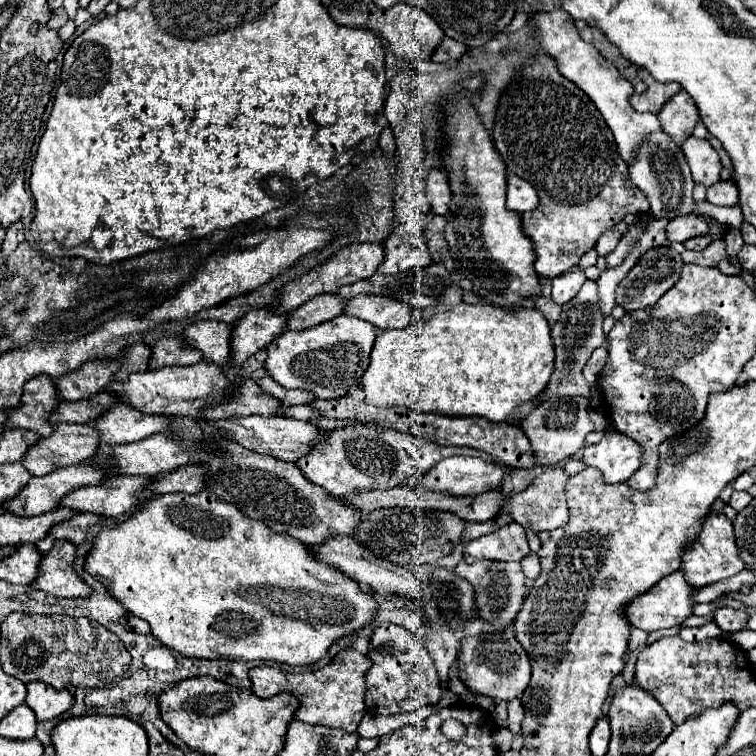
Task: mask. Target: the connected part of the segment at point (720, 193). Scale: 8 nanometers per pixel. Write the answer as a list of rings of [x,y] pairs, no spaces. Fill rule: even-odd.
[[[732,179],[726,181],[718,181],[714,183],[714,187],[708,187],[708,195],[706,201],[714,203],[714,205],[736,205],[738,203],[738,187]]]

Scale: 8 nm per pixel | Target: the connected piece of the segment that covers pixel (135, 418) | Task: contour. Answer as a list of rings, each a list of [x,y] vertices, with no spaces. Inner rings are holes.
[[[116,403],[106,415],[102,415],[94,427],[102,433],[106,445],[136,443],[154,433],[166,431],[170,427],[170,417],[166,415],[140,415],[128,403]]]

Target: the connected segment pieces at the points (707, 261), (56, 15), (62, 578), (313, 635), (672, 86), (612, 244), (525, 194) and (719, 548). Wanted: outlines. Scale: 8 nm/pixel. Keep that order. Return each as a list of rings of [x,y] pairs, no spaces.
[[[724,239],[712,241],[702,251],[690,251],[690,249],[686,249],[682,253],[682,261],[684,263],[698,263],[698,265],[704,265],[704,267],[716,267],[724,257],[726,257],[726,243],[724,243]]]
[[[63,7],[53,11],[53,17],[48,22],[48,27],[59,30],[68,21],[68,15]]]
[[[70,541],[54,543],[52,551],[42,557],[40,573],[32,587],[52,593],[56,597],[88,597],[90,587],[82,581],[82,577],[74,571],[76,545]]]
[[[200,491],[196,495],[188,493],[168,493],[150,499],[140,511],[136,511],[128,521],[116,527],[104,527],[100,535],[94,539],[94,549],[86,559],[86,571],[98,575],[100,581],[110,589],[110,593],[128,609],[128,613],[144,619],[152,627],[152,635],[162,641],[166,647],[178,651],[184,657],[198,659],[232,659],[232,661],[278,661],[286,665],[310,665],[320,661],[328,649],[342,639],[344,635],[356,633],[370,625],[378,615],[378,601],[372,595],[362,591],[356,579],[342,575],[342,571],[334,571],[334,567],[326,567],[326,563],[318,563],[314,555],[310,555],[310,547],[300,543],[298,539],[282,533],[270,531],[264,523],[256,519],[246,519],[242,511],[230,507],[230,503],[218,499],[212,491]]]
[[[638,69],[638,75],[648,85],[648,91],[642,95],[632,95],[630,103],[636,111],[642,113],[658,113],[662,105],[682,89],[678,87],[678,83],[658,83],[646,69]]]
[[[616,227],[604,231],[602,237],[600,237],[598,243],[596,243],[598,255],[608,255],[608,253],[612,253],[612,251],[616,249],[616,245],[618,245],[618,239],[620,239],[620,231],[618,231]]]
[[[508,175],[508,193],[506,193],[506,207],[516,213],[534,211],[538,207],[538,193],[526,179],[518,175]]]
[[[710,511],[702,521],[702,531],[696,535],[692,543],[682,549],[682,569],[686,573],[686,581],[694,587],[706,587],[724,577],[736,575],[744,569],[744,563],[738,557],[738,547],[732,533],[732,521],[722,511]]]

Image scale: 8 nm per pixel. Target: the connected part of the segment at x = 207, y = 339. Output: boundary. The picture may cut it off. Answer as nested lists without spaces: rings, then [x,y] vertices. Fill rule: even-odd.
[[[198,321],[186,327],[186,343],[204,353],[204,361],[226,365],[232,359],[234,325],[224,321]]]

